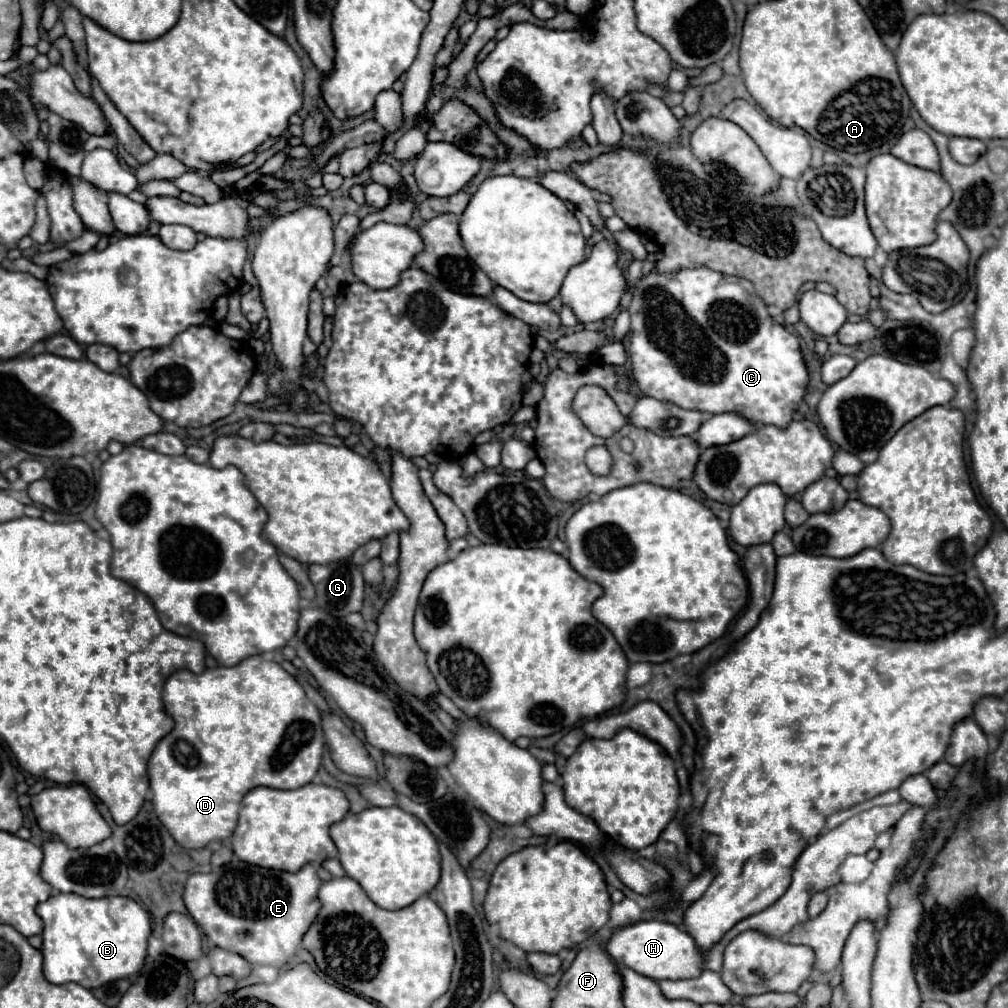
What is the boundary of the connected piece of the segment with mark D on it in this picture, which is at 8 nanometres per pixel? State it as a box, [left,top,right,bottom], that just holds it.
[147,655,323,849]

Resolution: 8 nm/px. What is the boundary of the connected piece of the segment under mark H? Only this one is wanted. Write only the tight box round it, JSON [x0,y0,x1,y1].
[605,921,703,981]

